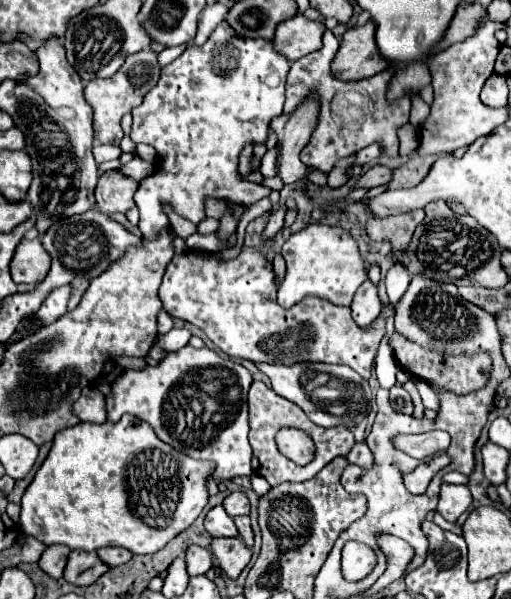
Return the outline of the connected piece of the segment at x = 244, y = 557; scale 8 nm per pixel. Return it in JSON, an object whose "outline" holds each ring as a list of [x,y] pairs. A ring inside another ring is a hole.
{"outline":[[[239,536],[213,538],[211,552],[215,554],[221,572],[231,580],[235,580],[241,574],[241,570],[247,566],[247,562],[251,560],[251,548],[243,546]]]}

